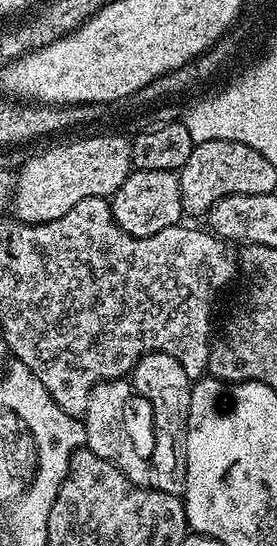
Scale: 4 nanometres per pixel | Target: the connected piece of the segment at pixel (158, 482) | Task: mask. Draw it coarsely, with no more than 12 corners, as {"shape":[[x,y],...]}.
{"shape":[[144,354],[133,389],[156,427],[151,488],[183,498],[193,382],[174,355]]}

